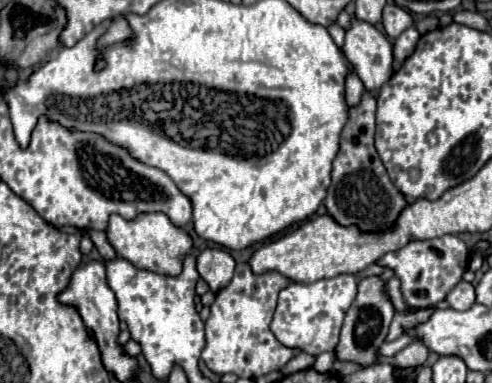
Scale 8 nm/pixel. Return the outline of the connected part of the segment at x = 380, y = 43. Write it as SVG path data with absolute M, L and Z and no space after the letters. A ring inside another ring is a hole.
M351 20L343 52L367 90L379 90L393 76L393 44L367 22Z

